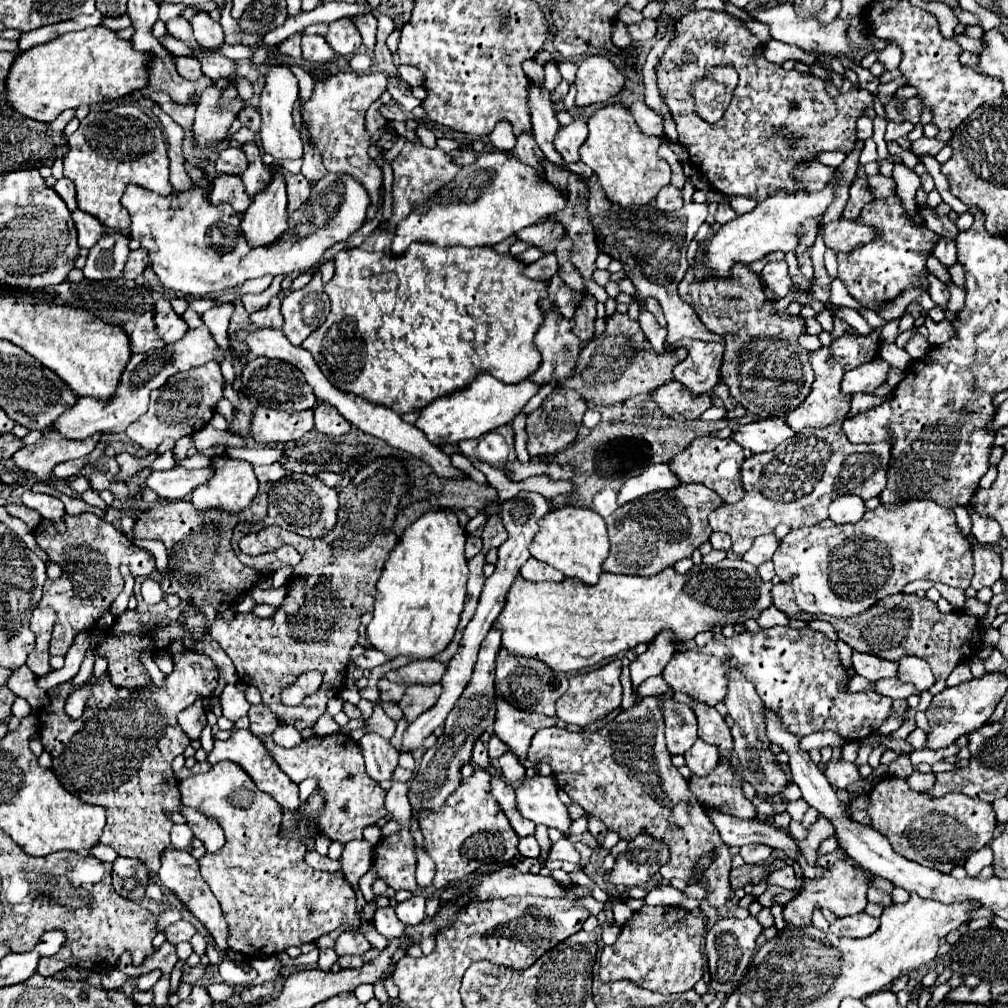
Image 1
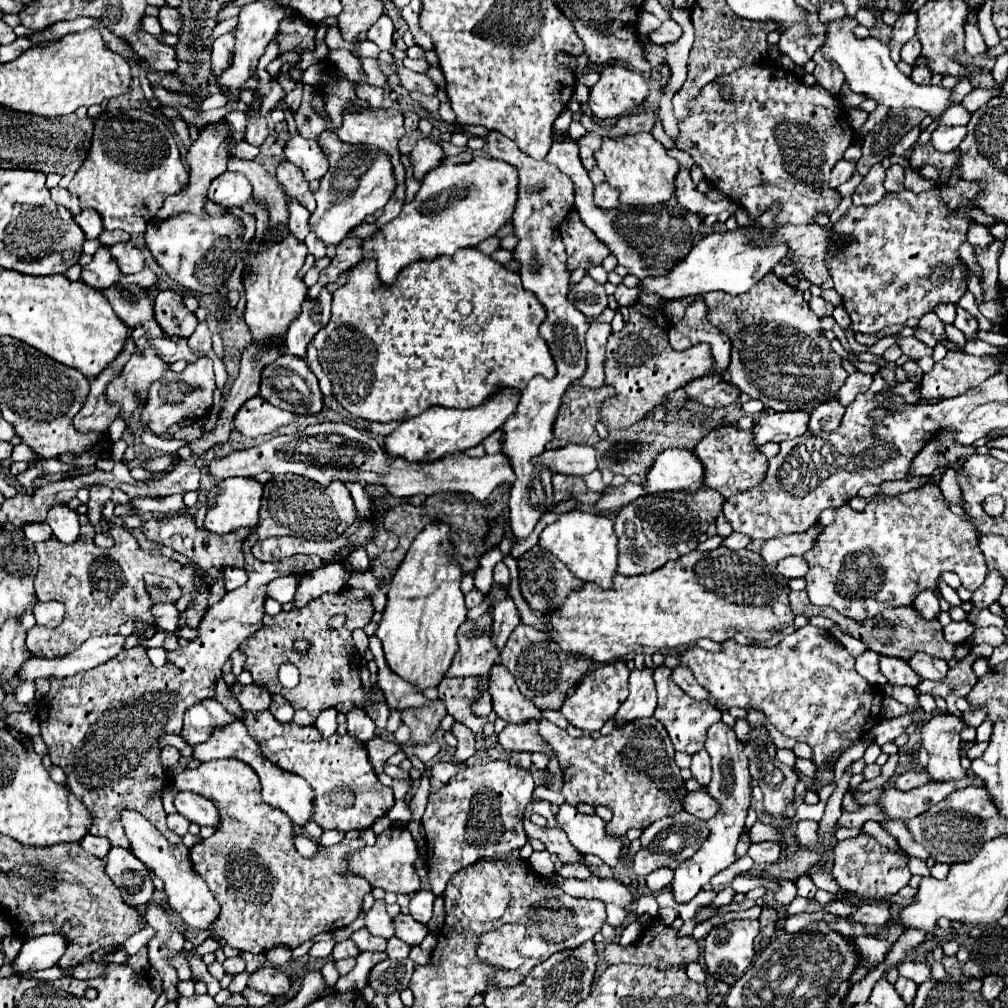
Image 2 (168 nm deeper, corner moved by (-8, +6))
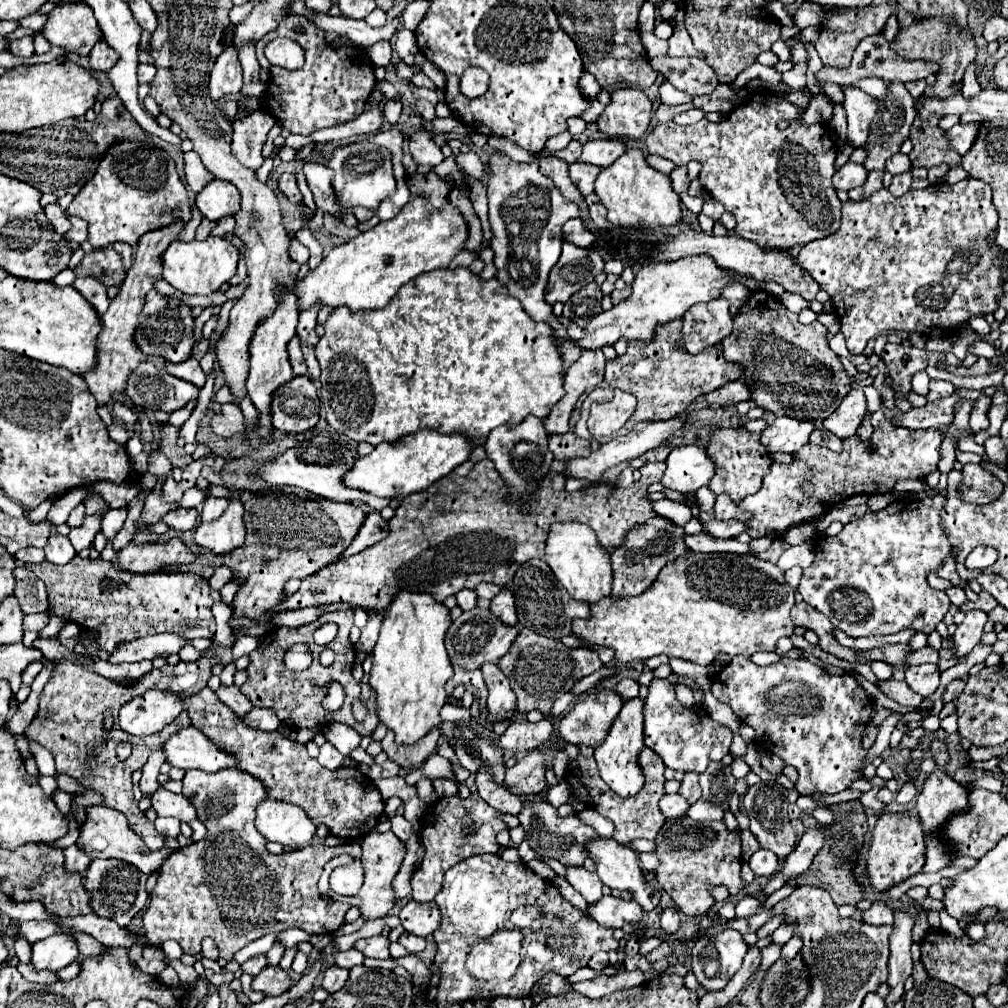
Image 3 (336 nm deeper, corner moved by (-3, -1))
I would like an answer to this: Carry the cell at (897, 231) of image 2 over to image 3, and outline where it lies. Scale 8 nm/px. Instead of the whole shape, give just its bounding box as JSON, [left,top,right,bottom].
[797,178,1001,354]

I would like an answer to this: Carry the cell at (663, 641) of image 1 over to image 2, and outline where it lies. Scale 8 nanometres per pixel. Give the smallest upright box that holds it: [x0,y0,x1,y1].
[614,669,656,727]

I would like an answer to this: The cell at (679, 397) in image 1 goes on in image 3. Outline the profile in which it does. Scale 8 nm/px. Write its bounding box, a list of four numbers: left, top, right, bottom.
[701,380,751,408]

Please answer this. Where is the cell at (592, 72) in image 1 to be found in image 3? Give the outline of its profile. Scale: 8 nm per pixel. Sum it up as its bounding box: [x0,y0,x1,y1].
[597,88,651,140]

